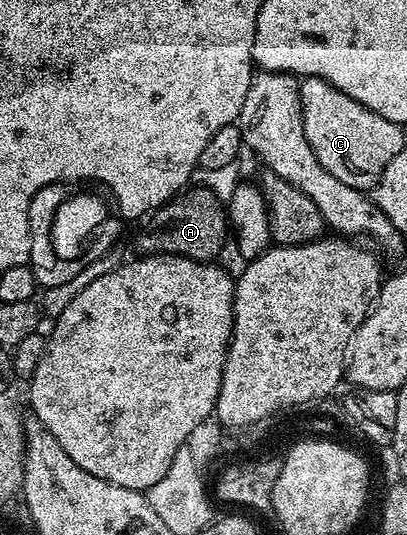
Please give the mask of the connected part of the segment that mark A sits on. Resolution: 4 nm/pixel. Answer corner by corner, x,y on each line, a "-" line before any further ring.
187,188
154,210
145,222
146,229
138,233
139,254
167,253
193,261
213,262
218,259
226,245
226,237
228,241
228,213
223,198
221,201
210,189
194,188

